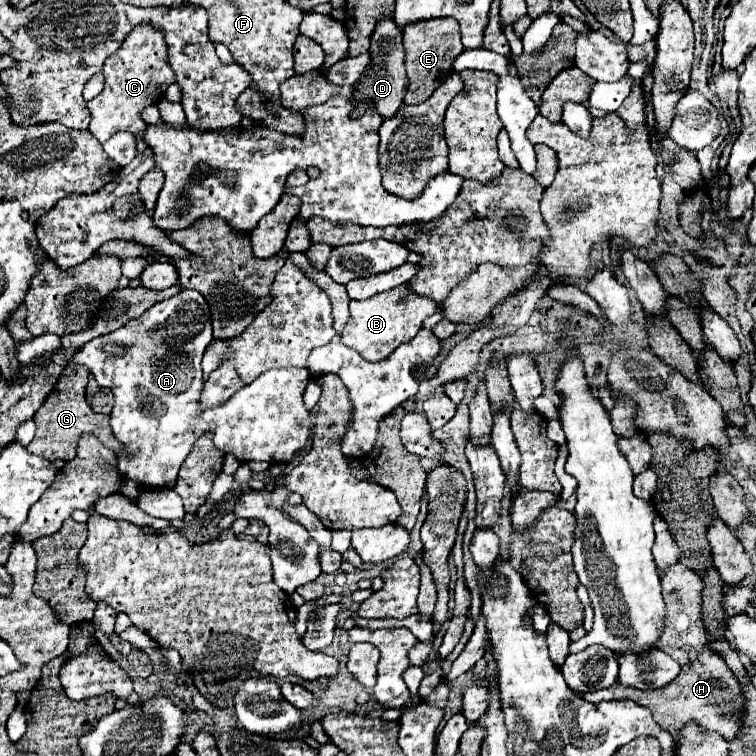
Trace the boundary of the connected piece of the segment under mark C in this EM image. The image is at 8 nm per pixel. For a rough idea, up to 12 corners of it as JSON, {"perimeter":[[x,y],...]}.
{"perimeter":[[148,24],[104,62],[88,130],[148,150],[142,110],[174,82],[166,44]]}

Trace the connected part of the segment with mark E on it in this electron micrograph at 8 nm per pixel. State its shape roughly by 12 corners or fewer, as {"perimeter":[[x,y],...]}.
{"perimeter":[[458,22],[404,26],[404,104],[420,104],[464,50]]}

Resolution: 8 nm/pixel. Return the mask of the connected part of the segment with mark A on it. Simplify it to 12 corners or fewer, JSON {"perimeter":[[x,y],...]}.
{"perimeter":[[182,290],[76,350],[114,394],[122,478],[172,488],[194,440],[292,462],[308,370],[200,408],[212,340]]}

